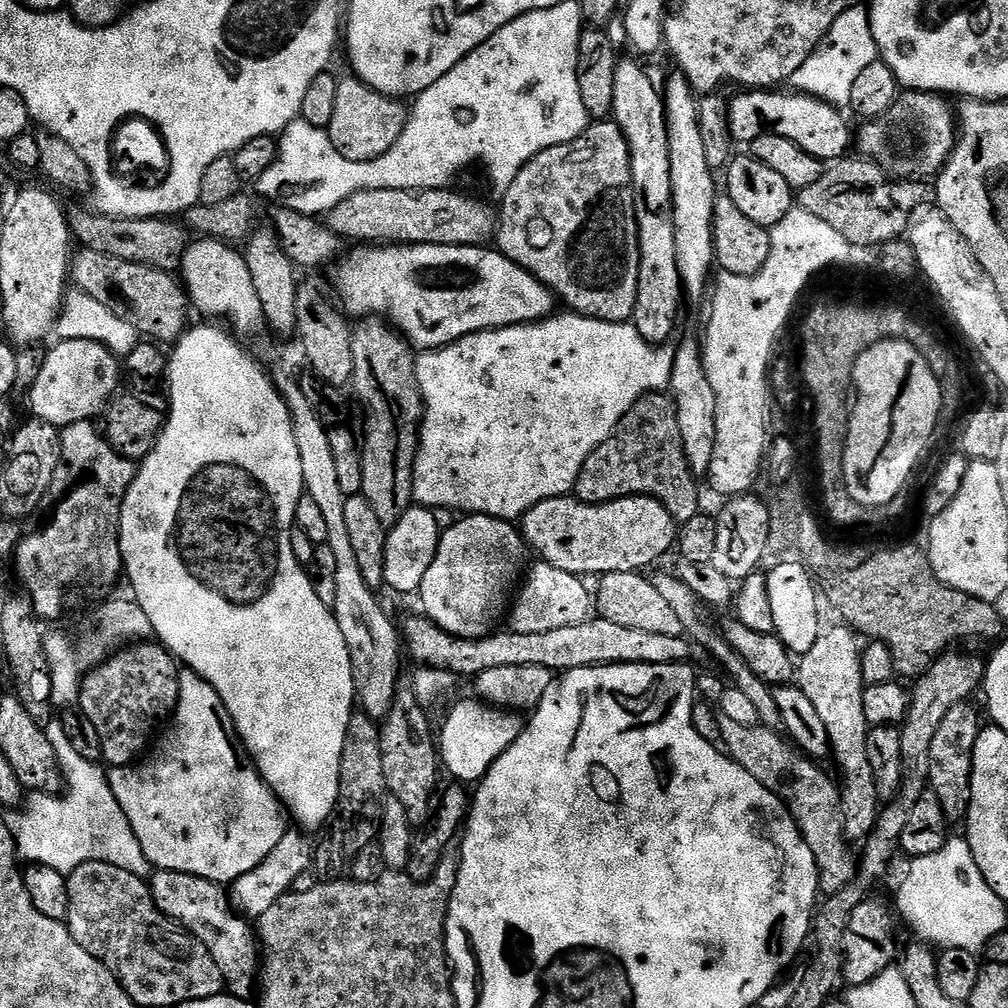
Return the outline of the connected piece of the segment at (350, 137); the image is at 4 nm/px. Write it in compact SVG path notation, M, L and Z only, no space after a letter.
M355 74L343 77L337 86L334 116L326 129L330 142L334 142L334 150L338 150L342 158L350 158L350 162L370 162L374 158L382 158L382 154L398 142L408 121L409 109L400 104L403 103L399 99L374 90Z

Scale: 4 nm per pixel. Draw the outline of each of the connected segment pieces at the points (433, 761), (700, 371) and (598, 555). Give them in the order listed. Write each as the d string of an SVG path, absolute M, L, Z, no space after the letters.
M401 686L396 690L396 702L388 712L380 730L382 770L386 774L388 792L394 798L398 798L398 802L402 802L402 806L408 815L408 821L413 826L419 826L427 820L430 798L434 794L438 777L441 775L439 772L442 772L442 761L438 755L438 740L434 735L434 728L432 732L432 724L428 721L424 709L426 709L425 705L417 699L414 688L412 686Z
M688 336L680 345L675 345L672 353L672 377L668 383L670 399L676 405L678 414L678 430L682 430L682 442L688 468L698 478L708 476L710 466L714 462L714 450L718 430L716 429L716 395L714 386L710 386L710 378L706 374L702 344L699 339Z
M575 495L555 496L549 500L538 502L522 517L522 531L529 549L536 552L541 561L558 570L566 570L581 578L599 578L606 572L639 572L660 560L668 551L673 551L678 540L676 520L658 502L649 496L627 496L621 500L611 500L608 504L581 504Z

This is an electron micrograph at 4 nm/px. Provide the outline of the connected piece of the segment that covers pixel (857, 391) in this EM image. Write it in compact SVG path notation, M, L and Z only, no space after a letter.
M883 340L874 346L870 346L860 355L858 362L854 366L854 396L856 405L852 408L852 416L847 417L848 436L846 437L846 446L844 447L844 485L850 494L850 498L854 498L854 502L858 502L863 508L886 508L889 504L897 499L896 496L908 484L908 479L912 476L912 471L916 468L916 463L924 456L924 451L928 448L928 443L932 440L932 435L936 432L936 424L941 423L940 409L945 407L944 389L940 383L939 376L935 376L932 367L918 349L908 340Z

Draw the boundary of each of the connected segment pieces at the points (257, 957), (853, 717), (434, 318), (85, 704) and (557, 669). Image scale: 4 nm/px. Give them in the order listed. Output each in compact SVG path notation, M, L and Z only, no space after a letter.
M165 868L153 871L150 887L160 913L186 929L206 946L206 950L210 950L210 958L214 958L214 962L218 962L218 970L222 970L227 995L251 1001L258 984L262 953L253 925L232 909L227 891L213 880Z
M839 627L832 628L829 632L828 629L821 631L818 642L814 642L814 646L810 646L810 650L799 657L798 686L804 691L806 698L814 702L818 715L822 717L822 722L826 725L826 734L830 734L832 743L830 752L833 757L836 755L836 764L840 767L839 779L842 781L840 801L844 807L844 833L848 835L849 841L860 842L869 836L872 827L876 825L882 801L874 786L874 770L870 770L870 754L866 754L870 725L863 713L863 694L866 685L862 678L862 662L860 661L862 644L859 644L861 641L851 627Z
M402 244L353 248L352 256L345 255L335 265L343 311L352 318L373 314L387 318L416 350L444 348L463 336L491 328L535 324L554 312L550 289L523 266L488 246Z
M159 642L133 643L88 672L81 682L78 706L102 738L105 765L123 768L145 755L162 725L176 711L180 674L176 657Z
M423 614L408 616L402 624L402 640L406 650L420 663L420 666L445 668L460 675L474 678L486 670L498 670L498 666L530 666L543 668L553 674L573 672L579 668L597 668L599 664L683 664L691 661L692 655L698 652L697 645L687 635L654 634L647 630L634 630L631 626L617 626L603 618L589 618L574 626L562 626L558 630L542 630L542 634L522 634L511 630L493 631L491 636L483 636L477 640L458 638L446 630L442 630L433 620Z

